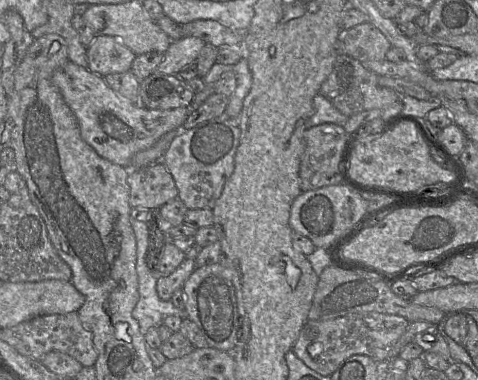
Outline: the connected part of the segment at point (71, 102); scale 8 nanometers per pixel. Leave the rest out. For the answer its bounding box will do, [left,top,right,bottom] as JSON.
[51,60,194,170]

